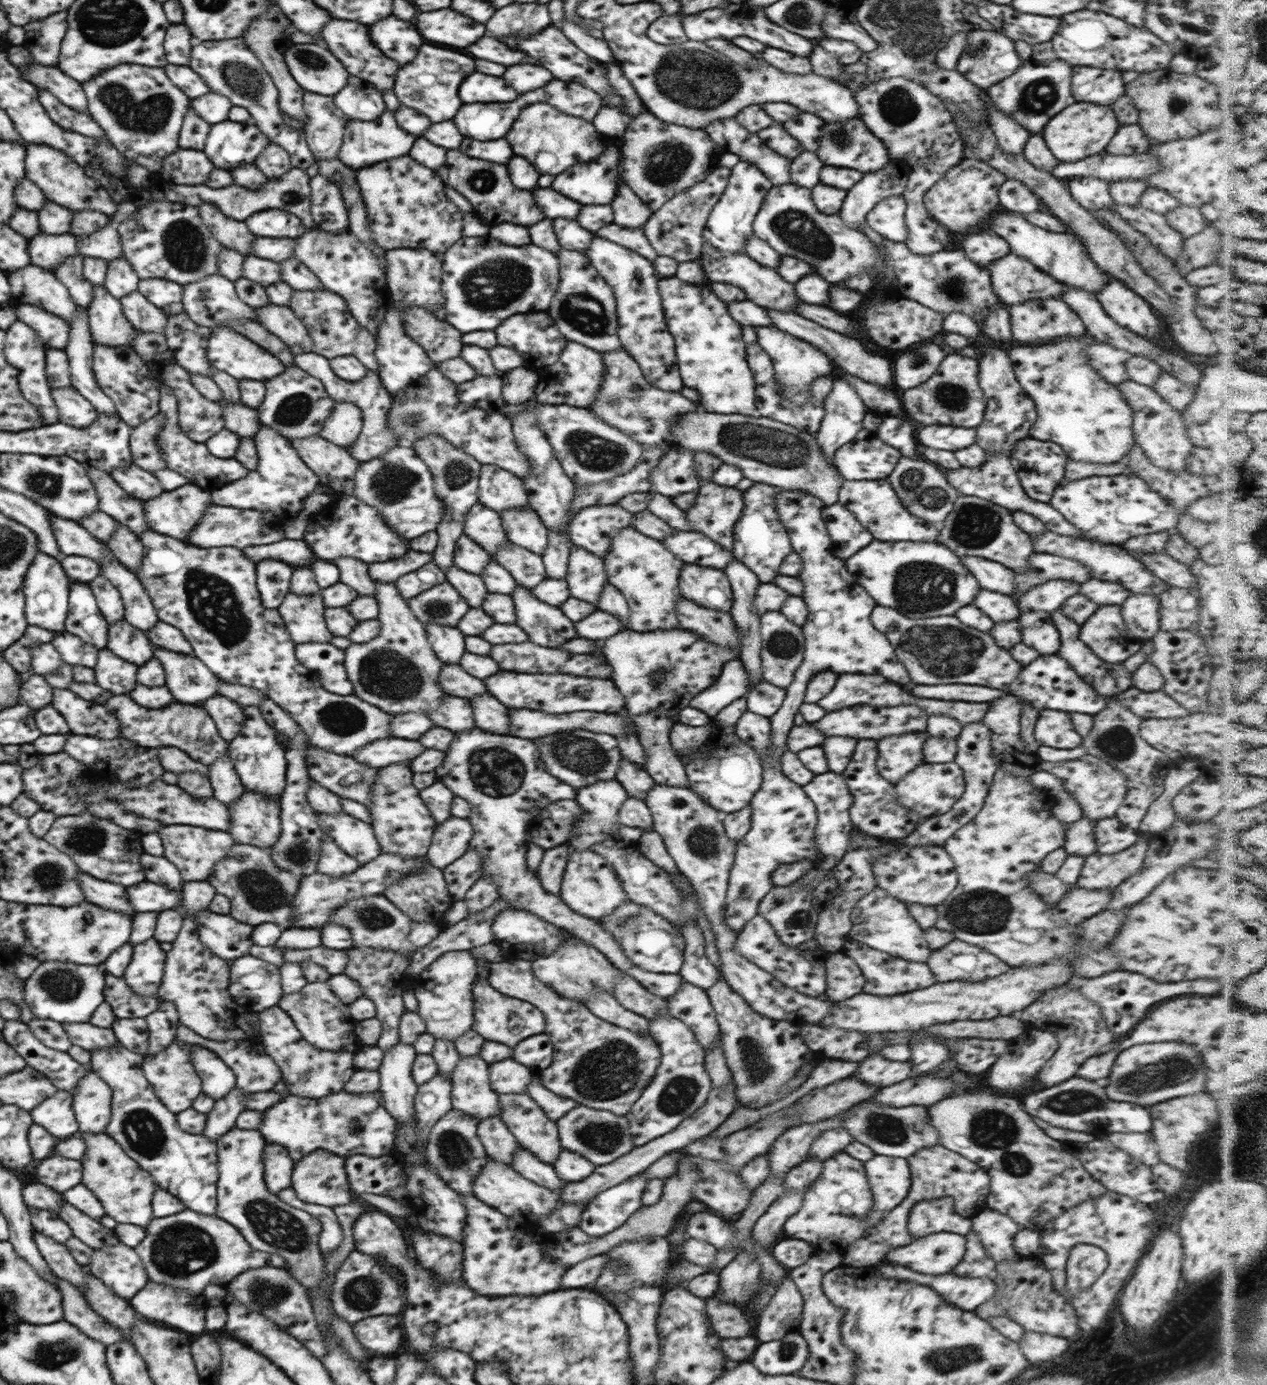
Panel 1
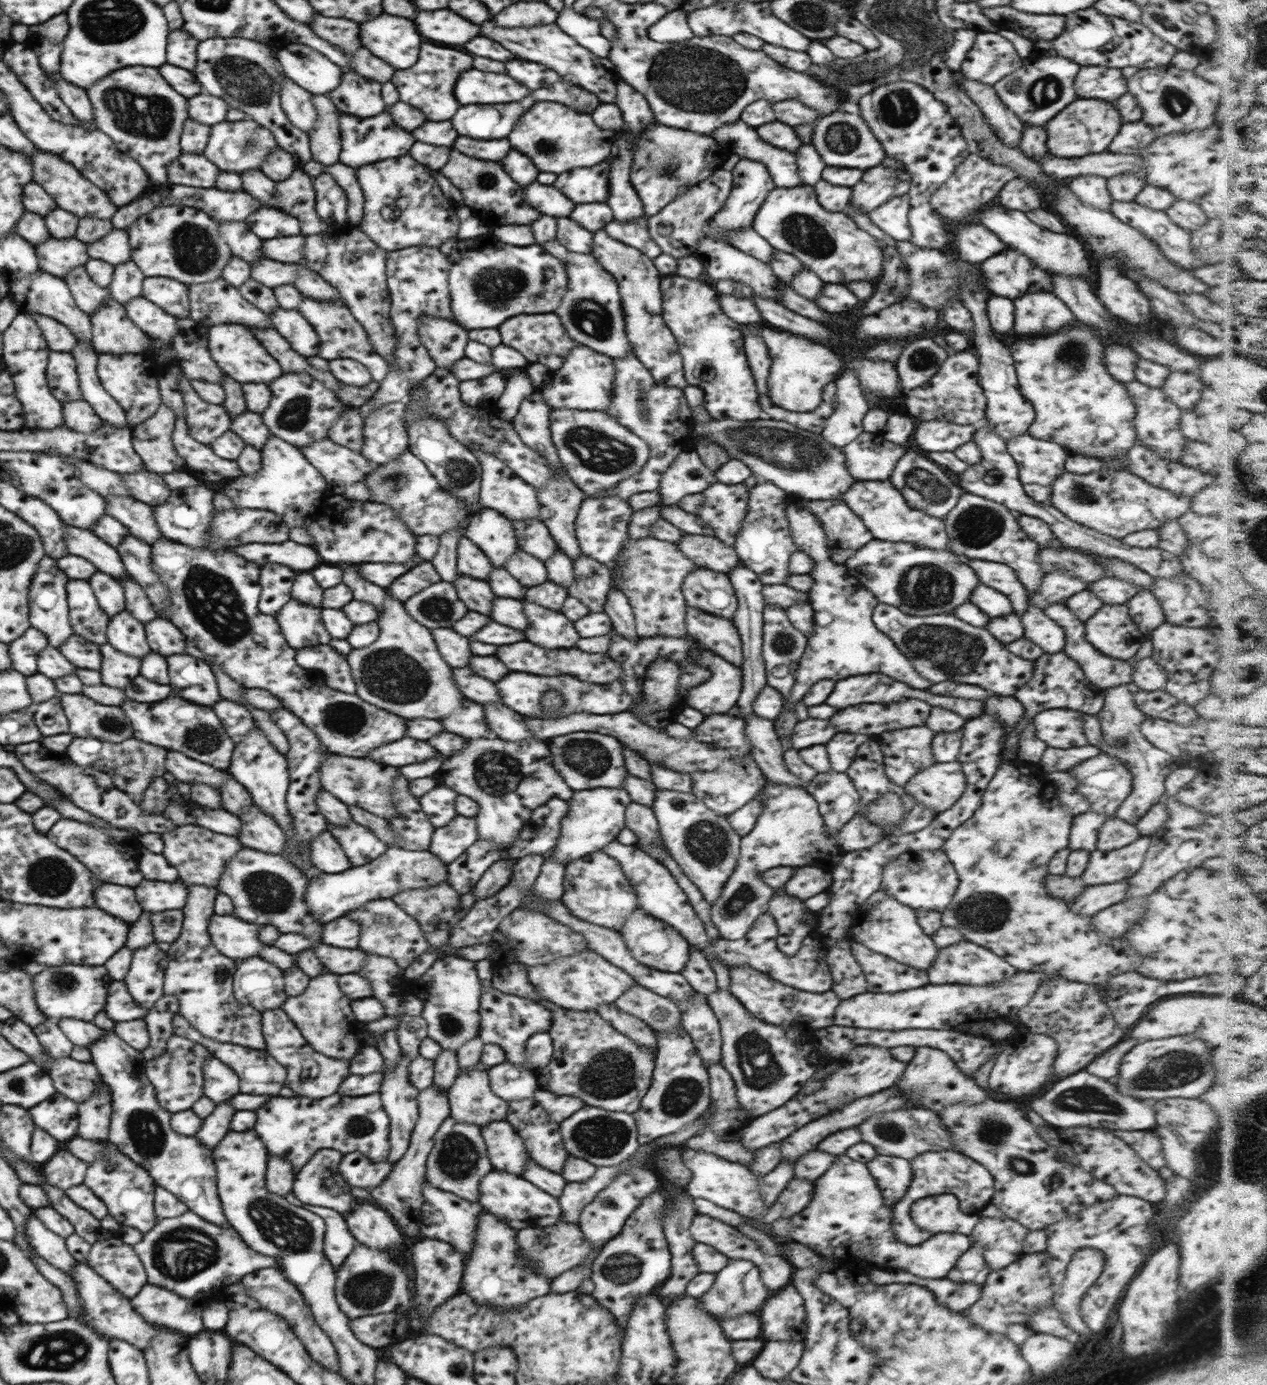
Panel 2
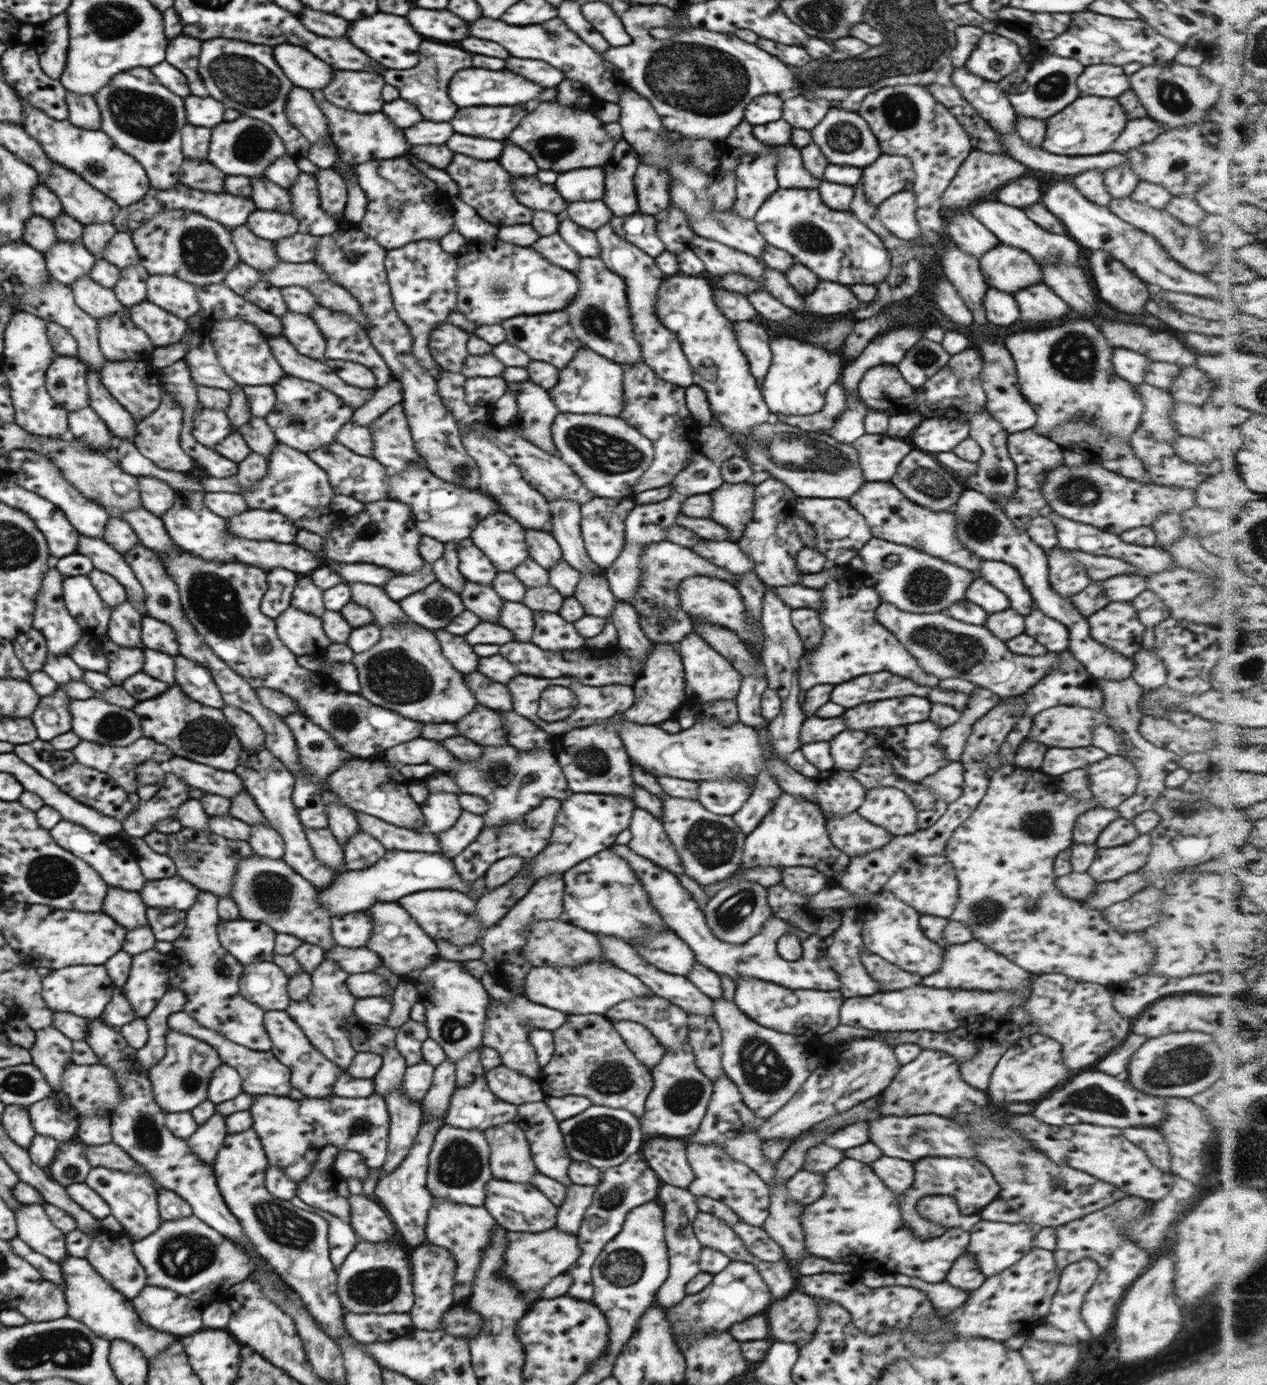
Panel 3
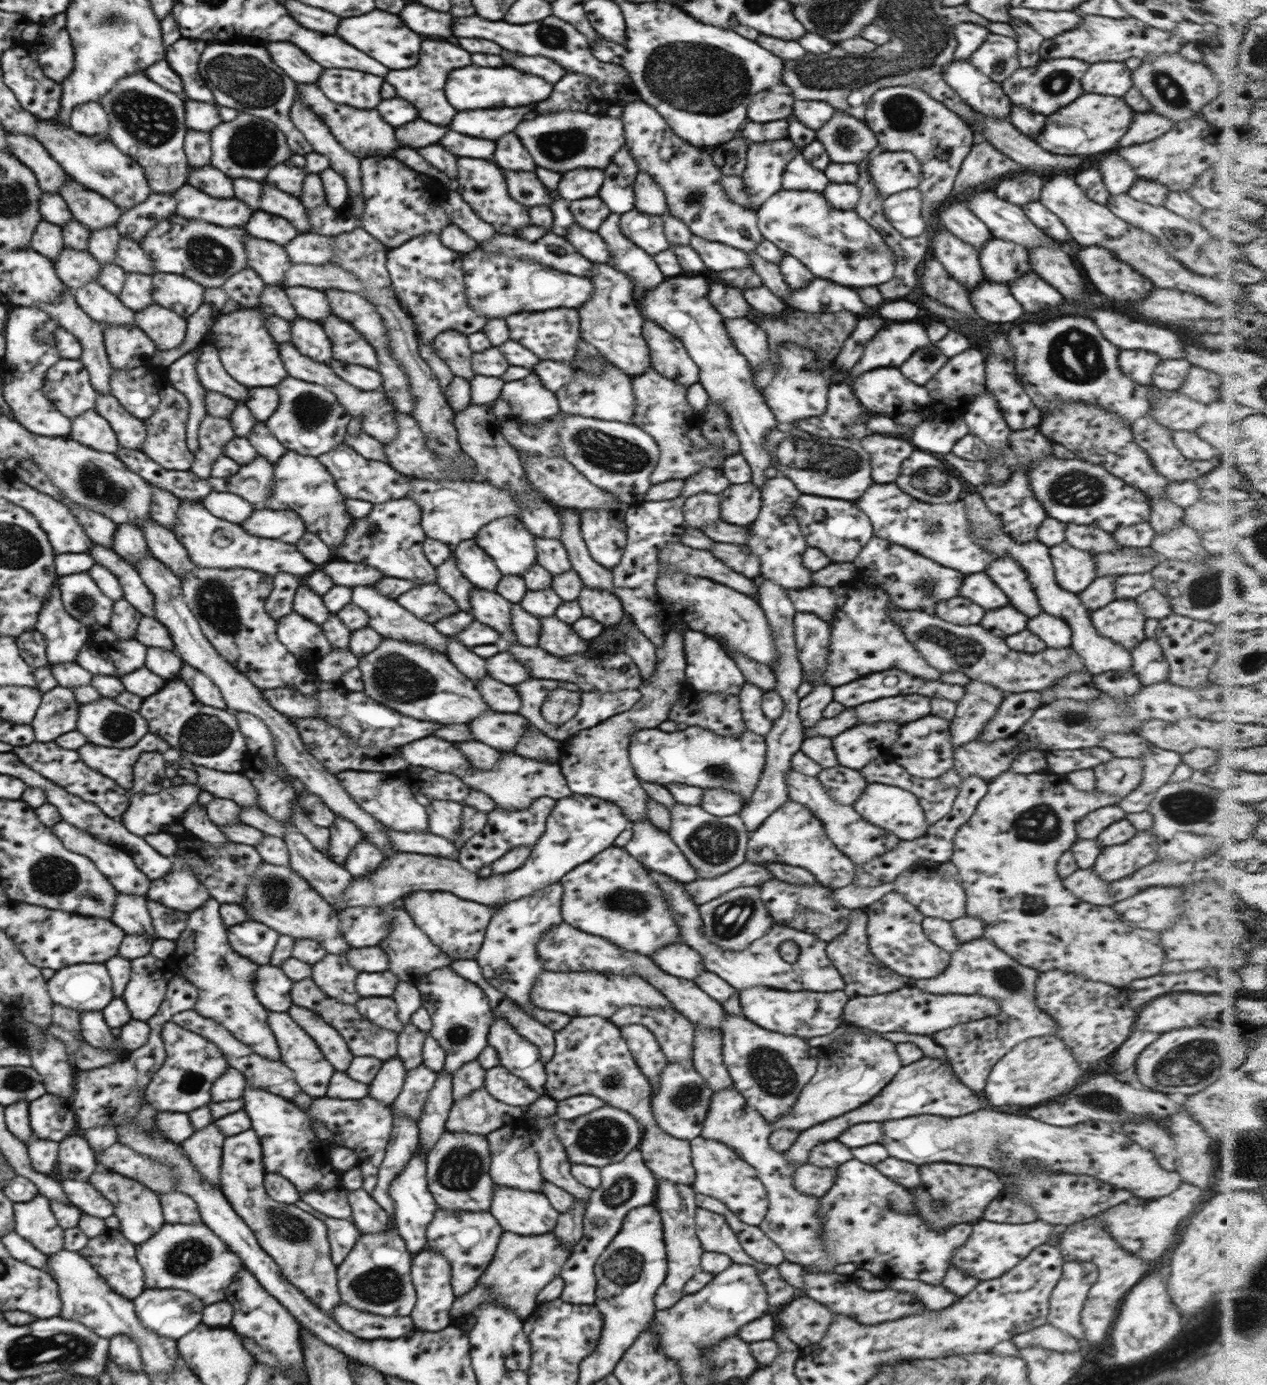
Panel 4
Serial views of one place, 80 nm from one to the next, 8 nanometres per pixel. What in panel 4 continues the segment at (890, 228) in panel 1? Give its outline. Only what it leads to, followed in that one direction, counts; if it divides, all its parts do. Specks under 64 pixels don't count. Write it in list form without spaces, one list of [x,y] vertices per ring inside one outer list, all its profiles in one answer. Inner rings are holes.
[[[918,188],[888,195],[884,213],[902,236],[920,237],[927,232],[927,224],[922,219],[922,193]]]

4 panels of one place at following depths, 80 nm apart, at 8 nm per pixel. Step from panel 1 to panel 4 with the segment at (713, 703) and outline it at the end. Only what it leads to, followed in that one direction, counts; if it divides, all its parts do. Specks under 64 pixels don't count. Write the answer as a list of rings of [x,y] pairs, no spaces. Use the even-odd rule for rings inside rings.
[[[688,629],[684,632],[684,649],[687,656],[684,670],[686,684],[700,693],[739,695],[745,684],[744,675],[717,640]]]

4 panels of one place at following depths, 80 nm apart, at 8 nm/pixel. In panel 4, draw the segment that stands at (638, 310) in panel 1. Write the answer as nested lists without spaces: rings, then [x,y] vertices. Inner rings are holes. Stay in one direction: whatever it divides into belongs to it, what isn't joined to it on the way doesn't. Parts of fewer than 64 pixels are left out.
[[[611,213],[597,228],[597,233],[608,245],[610,258],[607,263],[613,265],[618,271],[626,273],[634,281],[635,304],[636,298],[646,291],[654,290],[666,280],[654,257],[626,238],[625,233],[621,231],[620,215]],[[644,318],[643,337],[650,349],[651,366],[658,371],[664,378],[668,378],[685,387],[690,387],[698,383],[699,368],[690,358],[683,342],[670,332],[666,332],[659,324],[653,320]]]

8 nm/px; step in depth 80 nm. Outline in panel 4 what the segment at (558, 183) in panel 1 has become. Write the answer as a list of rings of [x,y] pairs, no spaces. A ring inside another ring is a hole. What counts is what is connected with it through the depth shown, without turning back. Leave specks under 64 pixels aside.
[[[576,168],[566,172],[558,184],[559,195],[565,200],[574,201],[598,196],[604,183],[603,170],[596,168]]]

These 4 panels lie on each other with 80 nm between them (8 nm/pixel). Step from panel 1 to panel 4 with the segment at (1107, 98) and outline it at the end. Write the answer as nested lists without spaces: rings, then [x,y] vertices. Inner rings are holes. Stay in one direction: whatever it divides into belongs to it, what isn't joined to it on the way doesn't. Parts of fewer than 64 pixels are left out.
[[[1098,62],[1084,74],[1082,88],[1094,94],[1124,96],[1132,88],[1132,72],[1120,62]]]

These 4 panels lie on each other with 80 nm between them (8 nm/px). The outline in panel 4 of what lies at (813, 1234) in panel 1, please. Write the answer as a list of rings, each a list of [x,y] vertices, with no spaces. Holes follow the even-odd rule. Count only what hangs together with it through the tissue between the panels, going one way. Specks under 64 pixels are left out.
[[[852,1159],[835,1170],[830,1190],[819,1198],[823,1246],[837,1264],[854,1263],[880,1278],[922,1280],[940,1285],[950,1258],[972,1233],[973,1225],[960,1223],[933,1230],[913,1206],[912,1188],[896,1184],[874,1165]]]

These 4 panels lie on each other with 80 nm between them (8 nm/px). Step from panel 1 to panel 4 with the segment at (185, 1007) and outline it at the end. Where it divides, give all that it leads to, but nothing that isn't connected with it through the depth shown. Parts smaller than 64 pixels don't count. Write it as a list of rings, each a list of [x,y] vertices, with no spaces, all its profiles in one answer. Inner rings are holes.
[[[212,897],[202,908],[188,913],[186,928],[174,941],[173,959],[170,961],[169,974],[181,974],[198,989],[199,997],[193,1009],[198,1011],[200,1016],[213,1018],[218,1024],[229,1030],[236,1040],[243,1042],[260,1056],[281,1061],[276,1037],[270,1030],[267,1021],[269,1010],[257,1001],[253,991],[253,980],[258,964],[240,956],[230,946],[227,937],[227,926],[222,920],[219,908],[219,903]]]

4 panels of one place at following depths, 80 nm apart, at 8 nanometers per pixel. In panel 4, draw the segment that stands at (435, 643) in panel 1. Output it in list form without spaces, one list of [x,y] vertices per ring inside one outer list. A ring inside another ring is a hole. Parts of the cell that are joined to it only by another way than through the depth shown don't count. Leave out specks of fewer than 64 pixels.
[[[446,636],[448,639],[448,656],[447,658],[454,664],[454,667],[471,679],[474,683],[480,682],[482,678],[488,678],[488,669],[486,669],[486,660],[476,656],[470,648],[464,644],[458,644],[452,636]]]

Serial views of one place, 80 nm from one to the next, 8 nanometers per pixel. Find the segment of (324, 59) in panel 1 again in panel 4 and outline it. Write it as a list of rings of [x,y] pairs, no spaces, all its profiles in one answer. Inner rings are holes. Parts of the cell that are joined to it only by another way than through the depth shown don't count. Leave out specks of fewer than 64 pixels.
[[[269,42],[265,44],[272,60],[297,84],[317,84],[325,69],[314,64],[310,55],[302,52],[298,46],[287,42]]]

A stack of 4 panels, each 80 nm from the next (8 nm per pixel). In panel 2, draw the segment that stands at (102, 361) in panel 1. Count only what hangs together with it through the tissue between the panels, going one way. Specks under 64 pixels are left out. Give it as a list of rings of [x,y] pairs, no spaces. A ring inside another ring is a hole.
[[[97,353],[97,373],[100,382],[104,390],[124,409],[130,428],[148,420],[160,408],[158,371],[142,354],[128,353],[116,356]]]

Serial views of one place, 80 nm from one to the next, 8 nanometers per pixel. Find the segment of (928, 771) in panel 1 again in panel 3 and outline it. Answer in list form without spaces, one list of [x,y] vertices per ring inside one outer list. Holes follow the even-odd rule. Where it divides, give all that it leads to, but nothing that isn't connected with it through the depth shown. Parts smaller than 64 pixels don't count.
[[[952,761],[934,774],[925,776],[919,783],[929,788],[937,798],[950,804],[960,798],[964,788],[963,764],[960,761]]]

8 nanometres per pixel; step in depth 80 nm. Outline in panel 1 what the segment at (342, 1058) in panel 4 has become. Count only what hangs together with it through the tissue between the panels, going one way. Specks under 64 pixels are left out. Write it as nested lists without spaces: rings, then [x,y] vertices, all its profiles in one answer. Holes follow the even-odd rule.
[[[327,980],[310,982],[298,992],[284,993],[277,1004],[294,1021],[304,1040],[316,1048],[353,1053],[361,1048],[353,1031],[356,1020],[350,1014],[349,1005],[340,1002]]]

